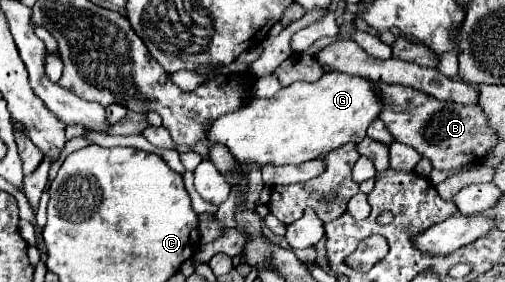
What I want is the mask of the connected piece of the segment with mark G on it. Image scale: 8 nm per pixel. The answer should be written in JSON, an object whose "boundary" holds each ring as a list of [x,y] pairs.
{"boundary":[[[324,73],[316,83],[298,81],[282,87],[270,99],[252,99],[240,111],[216,119],[208,129],[212,143],[228,147],[238,163],[246,165],[300,165],[324,157],[346,143],[360,143],[368,125],[380,115],[382,103],[368,79],[346,73]]]}

